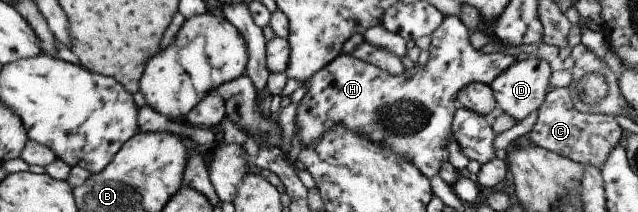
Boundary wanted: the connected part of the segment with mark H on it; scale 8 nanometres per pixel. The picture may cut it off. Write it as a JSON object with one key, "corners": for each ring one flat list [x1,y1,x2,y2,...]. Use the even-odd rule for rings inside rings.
{"corners":[[444,16,439,27,431,33,427,62,412,77,407,78,403,74,389,75,386,71,351,54,340,53,302,84,305,94,298,102,298,114,294,119,296,133,301,138,301,147,303,149,305,146,319,142,333,126,343,126,409,160,425,177,431,179,438,173,442,164,447,162,446,145,452,137,450,125,457,108,458,91,471,82,489,86,497,75,513,63,513,60,512,56,503,55,500,52,483,54,474,50,469,44,467,29,457,16]]}

